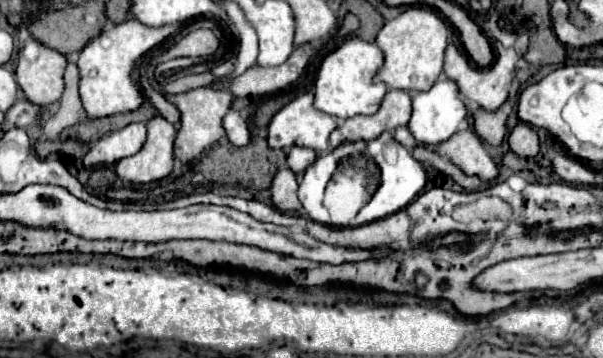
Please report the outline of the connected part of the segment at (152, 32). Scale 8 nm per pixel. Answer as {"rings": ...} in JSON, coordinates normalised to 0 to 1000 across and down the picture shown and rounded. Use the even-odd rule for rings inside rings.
{"rings":[[[227,53],[204,59],[191,75],[174,81],[164,103],[148,115],[128,165],[131,187],[131,271],[138,304],[151,332],[181,327],[194,316],[211,316],[227,304],[237,288],[237,265],[217,221],[217,198],[224,170],[240,154],[247,137],[264,126],[270,109],[287,98],[300,70],[274,70],[274,75],[240,75]]]}

